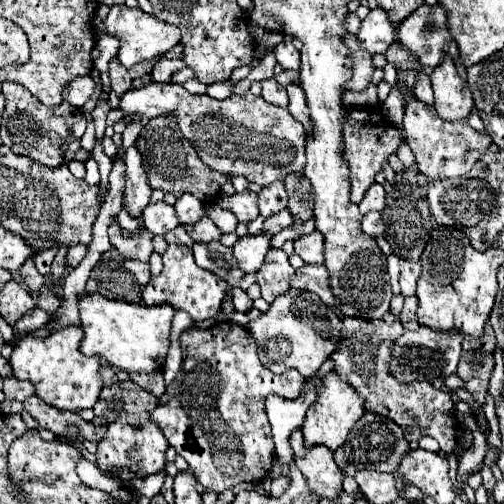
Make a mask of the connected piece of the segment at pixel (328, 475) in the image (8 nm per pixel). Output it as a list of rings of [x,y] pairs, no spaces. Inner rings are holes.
[[[300,429],[292,433],[290,443],[294,449],[294,461],[308,479],[310,489],[326,499],[336,499],[342,493],[342,473],[334,463],[332,451],[324,449],[324,445],[316,445],[316,449],[304,449]]]

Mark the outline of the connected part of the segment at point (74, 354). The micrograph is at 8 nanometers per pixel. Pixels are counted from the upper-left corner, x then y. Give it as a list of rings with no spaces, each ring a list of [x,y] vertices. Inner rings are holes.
[[[64,327],[54,331],[46,339],[38,337],[22,337],[12,351],[10,367],[16,379],[28,379],[34,383],[36,395],[58,411],[82,411],[92,409],[102,391],[100,379],[100,359],[86,357],[80,353],[82,329],[80,327]]]

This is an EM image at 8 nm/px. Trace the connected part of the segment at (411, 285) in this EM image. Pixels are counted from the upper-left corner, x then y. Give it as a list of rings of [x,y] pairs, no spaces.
[[[402,259],[400,261],[400,287],[402,287],[402,295],[404,297],[410,297],[414,295],[416,291],[416,281],[420,277],[420,263],[414,263],[414,261],[406,261]]]

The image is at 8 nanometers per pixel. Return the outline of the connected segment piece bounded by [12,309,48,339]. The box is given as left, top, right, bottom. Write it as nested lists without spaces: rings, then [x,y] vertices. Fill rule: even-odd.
[[[32,309],[32,311],[28,311],[20,321],[16,321],[16,323],[12,325],[12,329],[14,329],[14,339],[18,339],[20,335],[24,335],[24,333],[28,333],[28,331],[36,331],[36,329],[44,327],[46,323],[48,323],[48,315],[46,315],[42,309]]]

